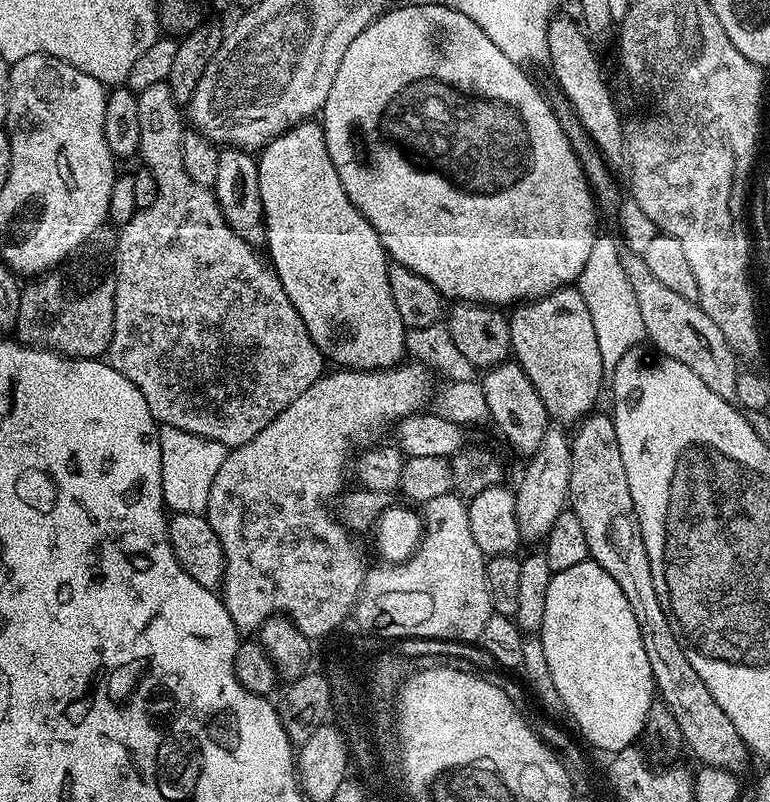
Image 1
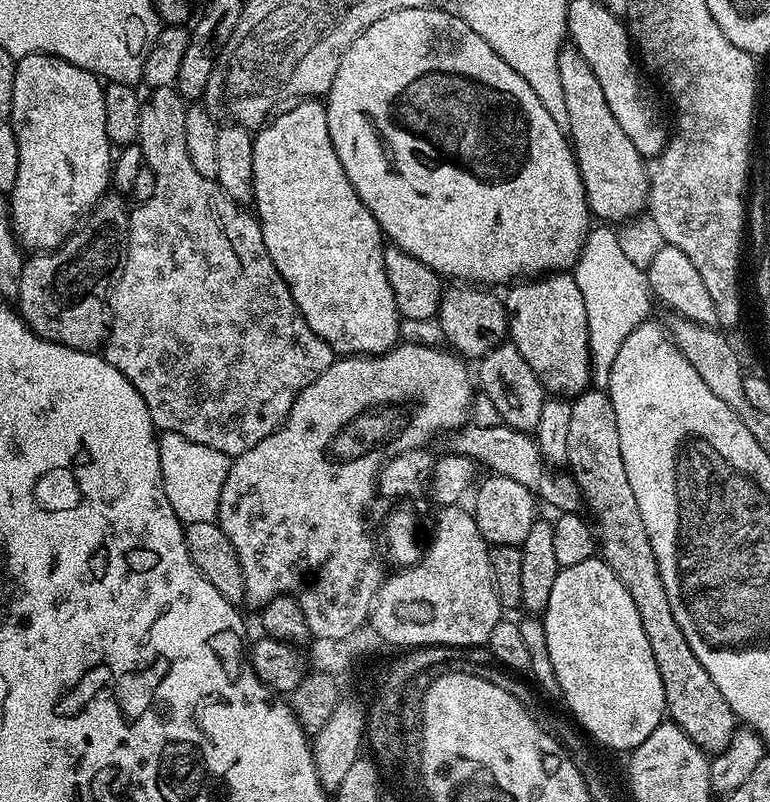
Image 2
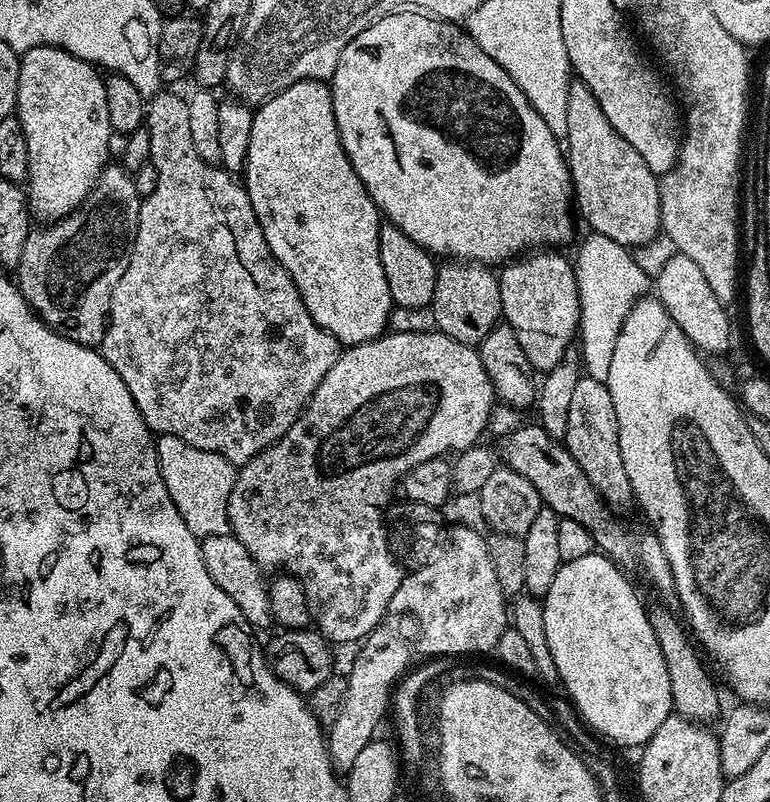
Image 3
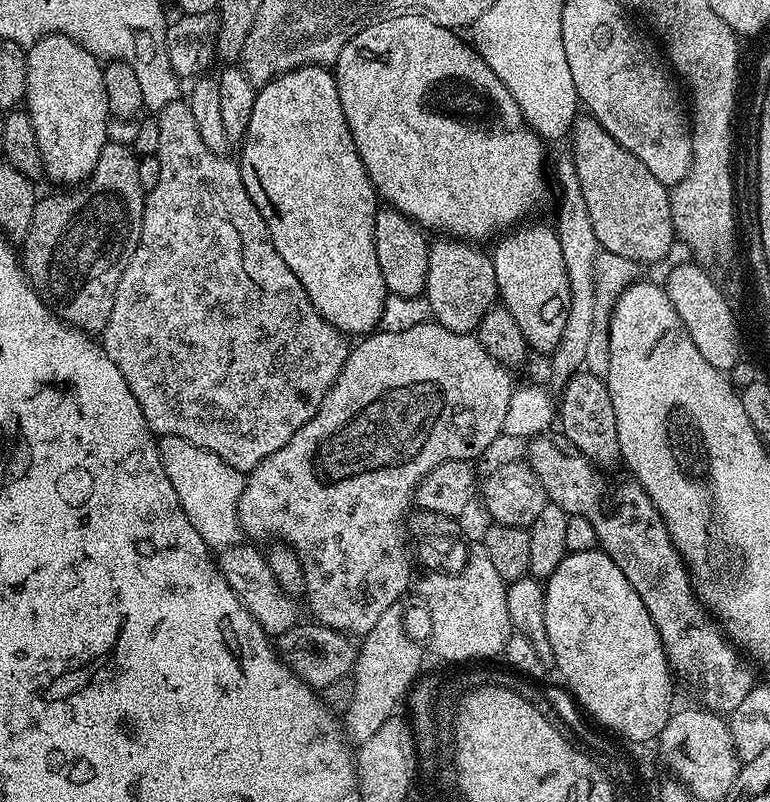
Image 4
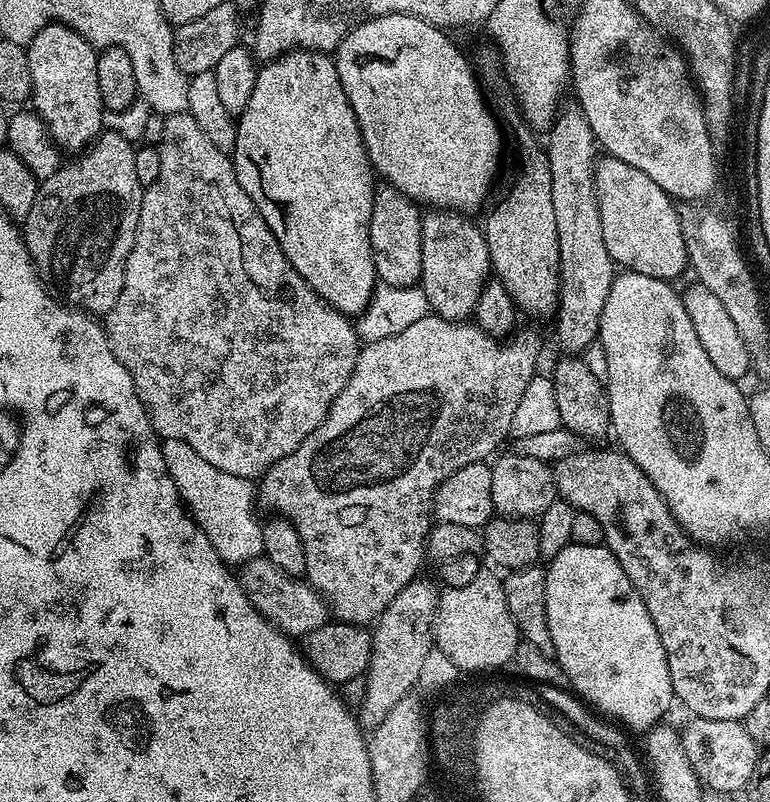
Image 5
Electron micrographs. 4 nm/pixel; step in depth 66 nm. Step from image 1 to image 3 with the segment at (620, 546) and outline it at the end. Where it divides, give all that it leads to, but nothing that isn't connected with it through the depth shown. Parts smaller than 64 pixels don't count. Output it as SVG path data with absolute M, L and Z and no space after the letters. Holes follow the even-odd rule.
M581 375L574 386L574 395L570 398L568 425L563 445L582 466L582 474L590 478L598 494L613 510L621 510L633 503L630 478L626 478L626 466L622 466L622 450L618 442L618 414L614 414L614 398L610 398L610 390L603 380L595 380L588 375ZM653 607L648 617L650 626L654 630L654 638L658 638L658 646L662 646L662 658L666 658L666 671L670 674L670 694L675 715L695 720L697 724L711 725L713 723L711 720L716 715L717 717L721 715L720 692L696 654L697 647L690 639L685 625L679 619L676 621L664 608Z

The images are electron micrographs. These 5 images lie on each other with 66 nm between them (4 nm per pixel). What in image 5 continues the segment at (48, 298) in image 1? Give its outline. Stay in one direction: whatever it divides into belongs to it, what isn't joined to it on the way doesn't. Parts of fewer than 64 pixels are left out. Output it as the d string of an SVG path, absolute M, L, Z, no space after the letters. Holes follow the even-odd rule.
M101 131L83 155L73 159L76 160L73 164L65 163L54 174L50 174L50 178L39 181L34 206L30 206L30 214L26 214L22 221L22 235L40 279L55 289L71 307L97 318L107 317L114 302L118 302L118 294L122 294L126 258L130 258L138 230L145 189L134 171L135 153L133 141L118 132Z

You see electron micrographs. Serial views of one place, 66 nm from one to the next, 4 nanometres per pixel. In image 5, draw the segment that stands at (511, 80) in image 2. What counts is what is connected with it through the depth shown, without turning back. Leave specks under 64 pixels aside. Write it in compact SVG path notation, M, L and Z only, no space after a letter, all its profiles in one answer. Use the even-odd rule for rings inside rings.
M395 12L385 16L374 16L371 20L364 20L348 31L344 41L336 47L334 59L338 78L342 82L342 90L346 90L346 98L350 98L354 118L358 118L358 126L362 130L362 142L366 146L366 154L375 175L383 183L390 184L402 194L409 196L416 201L417 205L427 206L432 210L451 210L461 214L472 214L475 213L475 208L487 198L488 191L492 188L492 179L500 168L500 155L504 152L504 136L500 133L500 124L496 121L491 106L484 101L484 92L480 89L481 81L478 79L478 72L473 61L469 57L467 60L463 50L448 36L451 35L445 29L439 28L437 24L431 24L410 14Z

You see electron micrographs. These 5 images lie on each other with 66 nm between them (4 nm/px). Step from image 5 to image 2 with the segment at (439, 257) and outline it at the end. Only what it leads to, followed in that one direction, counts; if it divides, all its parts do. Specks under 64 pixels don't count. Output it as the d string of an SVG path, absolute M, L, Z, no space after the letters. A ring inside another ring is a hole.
M456 282L451 286L445 287L444 295L440 297L438 319L443 339L447 343L452 343L449 344L451 351L469 361L479 361L480 357L490 354L490 350L505 343L509 312L504 308L503 299L499 295L496 297L492 293L495 291L487 287L477 286L471 282Z

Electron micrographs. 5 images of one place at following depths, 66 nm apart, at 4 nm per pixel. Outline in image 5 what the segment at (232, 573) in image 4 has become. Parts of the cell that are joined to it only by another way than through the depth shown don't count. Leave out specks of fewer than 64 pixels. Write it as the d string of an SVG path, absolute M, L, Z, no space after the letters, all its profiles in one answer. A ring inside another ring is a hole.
M264 555L243 565L239 569L238 579L253 606L289 638L302 638L329 623L329 606L307 579L278 570L278 566L274 566L274 562L267 560Z

